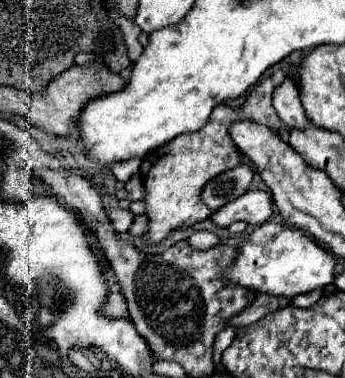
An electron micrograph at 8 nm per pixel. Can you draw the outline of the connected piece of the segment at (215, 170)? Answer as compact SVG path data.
M275 72L269 78L261 80L257 88L249 94L247 102L243 108L231 110L225 104L217 104L213 108L213 114L209 116L209 122L189 134L181 134L173 138L169 144L153 150L147 154L141 162L141 178L143 178L143 188L145 196L143 202L147 206L145 216L149 218L149 226L145 232L147 244L161 244L173 230L181 226L193 226L205 218L209 218L211 210L201 202L201 186L209 182L209 178L215 178L217 174L225 172L227 168L235 168L239 164L239 150L233 146L233 140L229 138L229 124L233 120L253 120L259 124L269 124L275 132L279 132L279 118L273 116L273 104L271 104L271 94L275 90L275 82L283 82L283 72Z

